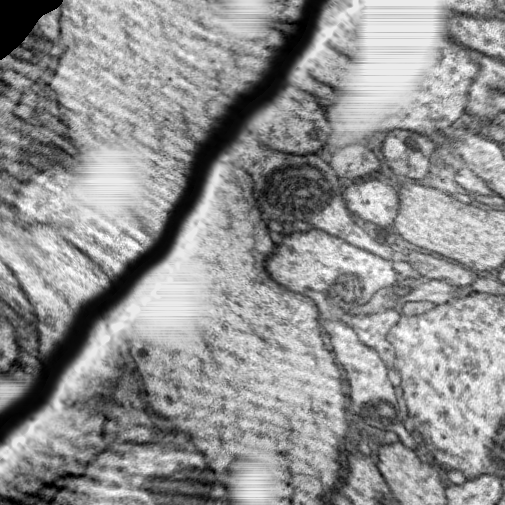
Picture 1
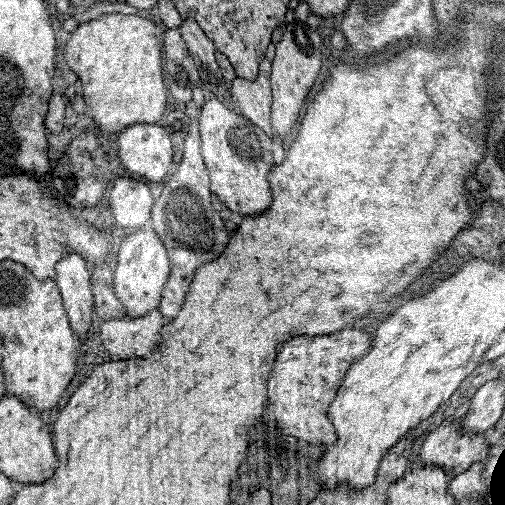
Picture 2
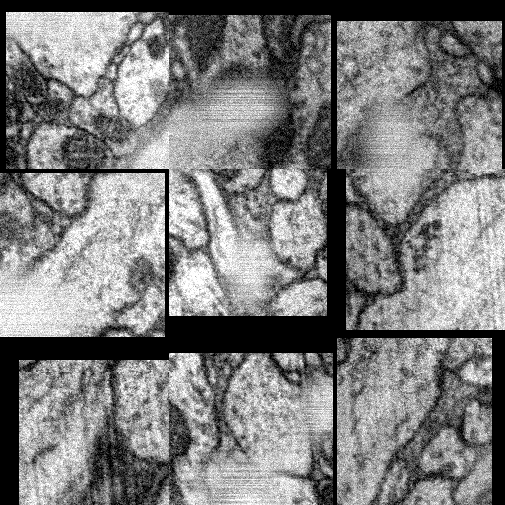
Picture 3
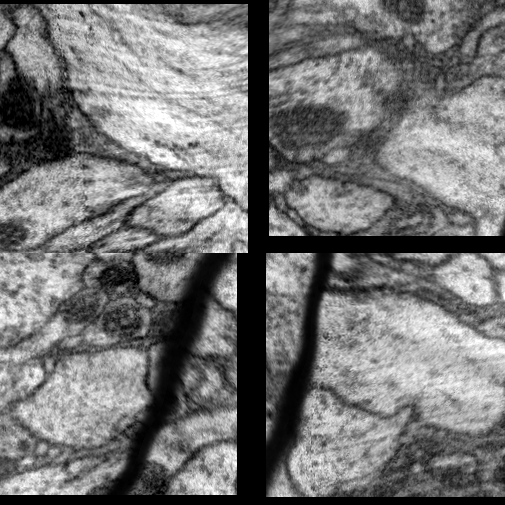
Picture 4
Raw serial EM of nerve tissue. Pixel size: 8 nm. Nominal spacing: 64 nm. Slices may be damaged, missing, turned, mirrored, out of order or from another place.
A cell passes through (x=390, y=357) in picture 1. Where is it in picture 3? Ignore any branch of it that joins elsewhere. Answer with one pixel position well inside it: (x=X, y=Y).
(x=99, y=115)

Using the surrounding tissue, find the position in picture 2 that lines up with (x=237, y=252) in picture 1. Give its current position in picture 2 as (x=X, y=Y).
(x=271, y=234)

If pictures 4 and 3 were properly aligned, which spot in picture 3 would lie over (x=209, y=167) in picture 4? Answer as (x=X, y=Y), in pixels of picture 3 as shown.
(x=401, y=276)

